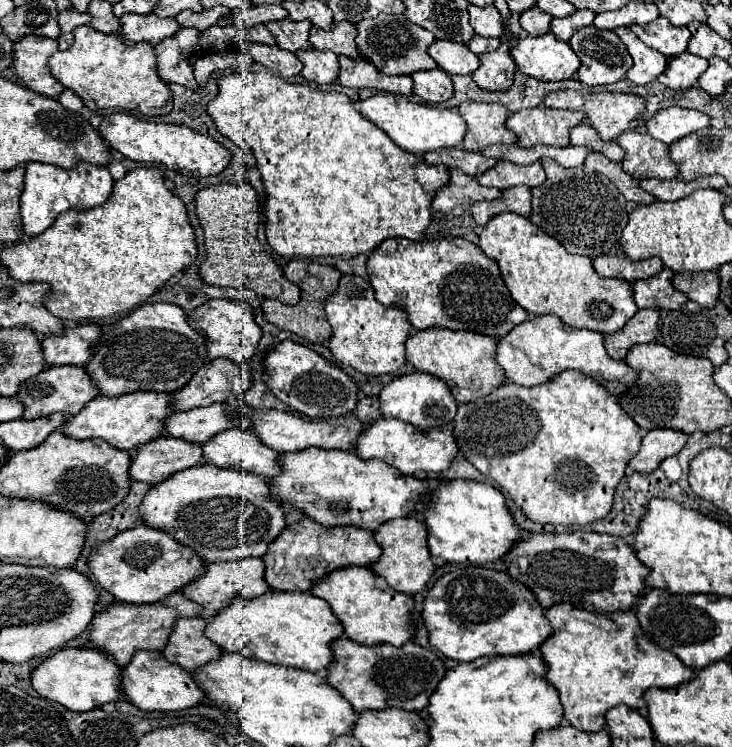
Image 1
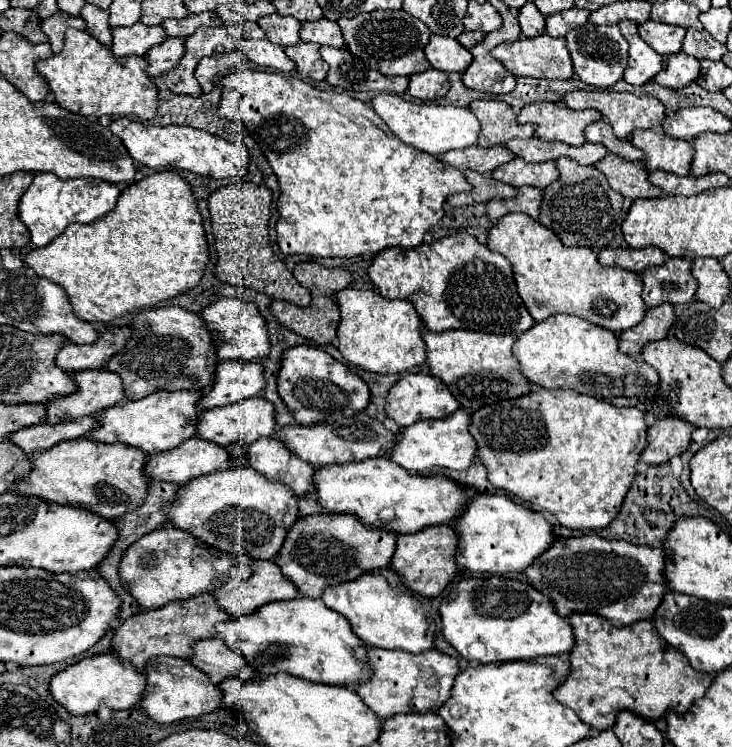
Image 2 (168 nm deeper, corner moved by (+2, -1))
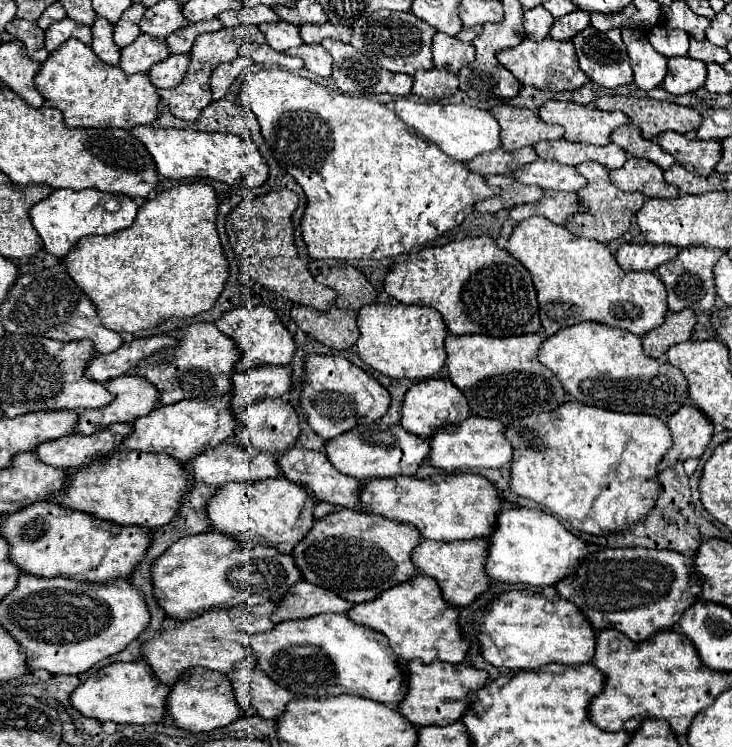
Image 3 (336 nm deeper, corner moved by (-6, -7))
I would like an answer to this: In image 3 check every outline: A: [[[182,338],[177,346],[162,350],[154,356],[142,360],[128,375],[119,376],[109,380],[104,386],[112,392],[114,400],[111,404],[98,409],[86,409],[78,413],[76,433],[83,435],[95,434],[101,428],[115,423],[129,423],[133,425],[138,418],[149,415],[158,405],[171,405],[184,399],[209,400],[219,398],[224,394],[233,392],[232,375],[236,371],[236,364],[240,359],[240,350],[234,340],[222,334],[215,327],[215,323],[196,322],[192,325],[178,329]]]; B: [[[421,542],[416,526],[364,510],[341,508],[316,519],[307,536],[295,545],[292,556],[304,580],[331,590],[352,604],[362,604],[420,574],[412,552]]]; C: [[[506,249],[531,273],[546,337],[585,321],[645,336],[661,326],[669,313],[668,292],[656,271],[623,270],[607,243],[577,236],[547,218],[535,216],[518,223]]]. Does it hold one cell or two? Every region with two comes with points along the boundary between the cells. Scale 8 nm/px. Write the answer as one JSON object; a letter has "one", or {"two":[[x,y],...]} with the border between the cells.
{"A":{"two":[[129,374],[139,374],[145,378],[158,392],[159,404]]},"B":"one","C":"one"}

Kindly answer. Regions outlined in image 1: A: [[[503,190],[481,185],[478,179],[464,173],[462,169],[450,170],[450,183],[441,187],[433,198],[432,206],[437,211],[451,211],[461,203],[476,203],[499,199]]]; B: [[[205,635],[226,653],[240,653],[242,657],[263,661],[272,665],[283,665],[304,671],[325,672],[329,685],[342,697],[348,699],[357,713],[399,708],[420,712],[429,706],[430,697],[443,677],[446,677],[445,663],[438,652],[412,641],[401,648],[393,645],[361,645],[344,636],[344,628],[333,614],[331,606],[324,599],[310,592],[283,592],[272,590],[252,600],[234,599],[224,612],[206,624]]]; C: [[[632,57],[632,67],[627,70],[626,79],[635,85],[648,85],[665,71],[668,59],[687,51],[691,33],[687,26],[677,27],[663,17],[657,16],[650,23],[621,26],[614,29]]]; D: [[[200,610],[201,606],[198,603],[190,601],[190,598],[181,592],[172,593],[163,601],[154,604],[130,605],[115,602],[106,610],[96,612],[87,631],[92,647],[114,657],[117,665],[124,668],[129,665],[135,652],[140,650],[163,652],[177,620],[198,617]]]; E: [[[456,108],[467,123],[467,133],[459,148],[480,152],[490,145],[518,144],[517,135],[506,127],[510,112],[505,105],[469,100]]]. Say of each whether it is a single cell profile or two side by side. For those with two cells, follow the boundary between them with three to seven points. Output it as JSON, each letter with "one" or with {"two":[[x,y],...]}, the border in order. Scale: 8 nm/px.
{"A":"one","B":{"two":[[343,636],[341,635],[331,644],[333,660],[325,671]]},"C":{"two":[[630,26],[646,44],[668,58]]},"D":"one","E":"one"}

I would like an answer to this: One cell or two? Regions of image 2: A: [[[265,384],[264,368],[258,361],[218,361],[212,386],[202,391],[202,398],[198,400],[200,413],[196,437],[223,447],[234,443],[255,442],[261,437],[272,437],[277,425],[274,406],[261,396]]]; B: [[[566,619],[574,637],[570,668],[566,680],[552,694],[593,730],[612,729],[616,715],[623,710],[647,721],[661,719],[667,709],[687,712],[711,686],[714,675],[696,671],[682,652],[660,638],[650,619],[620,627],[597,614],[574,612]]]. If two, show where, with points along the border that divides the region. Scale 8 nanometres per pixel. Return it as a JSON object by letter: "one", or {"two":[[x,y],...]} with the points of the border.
{"A":{"two":[[260,396],[245,397],[233,403],[217,405],[200,411]]},"B":"one"}

